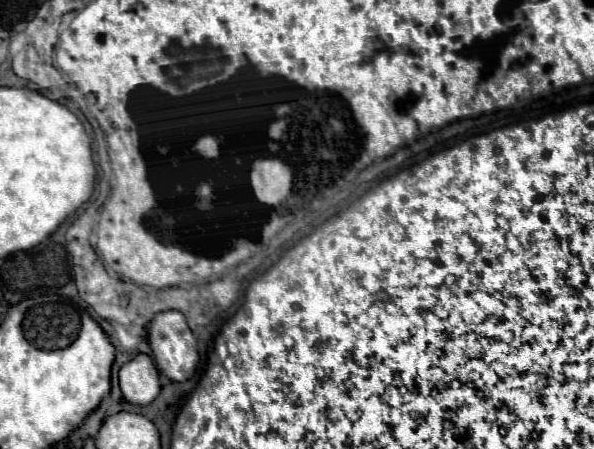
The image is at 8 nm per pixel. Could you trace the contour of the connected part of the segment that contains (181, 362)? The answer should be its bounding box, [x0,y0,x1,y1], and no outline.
[149,311,199,381]

